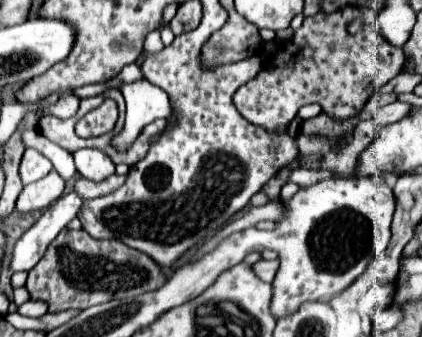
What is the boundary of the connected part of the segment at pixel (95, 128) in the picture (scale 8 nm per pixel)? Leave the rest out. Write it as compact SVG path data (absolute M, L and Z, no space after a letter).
M106 98L98 108L90 110L84 118L78 120L76 134L80 134L82 138L102 136L114 128L116 118L118 118L118 104L112 98Z

